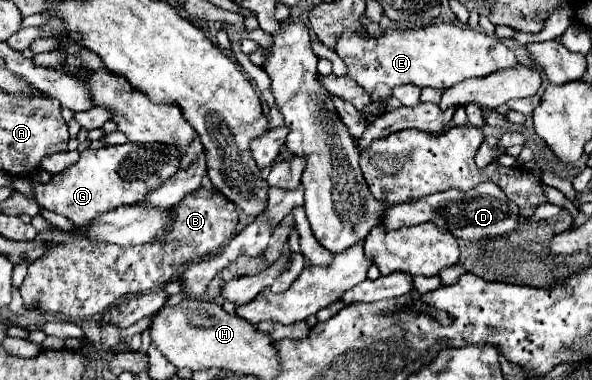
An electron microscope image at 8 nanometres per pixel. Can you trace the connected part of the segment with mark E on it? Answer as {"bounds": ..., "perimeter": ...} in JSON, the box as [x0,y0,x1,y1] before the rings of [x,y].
{"bounds":[336,22,518,92],"perimeter":[[[454,22],[432,24],[418,30],[386,30],[386,36],[380,40],[370,36],[362,38],[356,36],[356,32],[344,32],[344,36],[338,40],[336,54],[348,66],[348,76],[354,78],[366,92],[372,92],[376,84],[416,84],[420,88],[430,86],[446,90],[460,80],[482,78],[518,64],[514,52],[498,38]]]}

